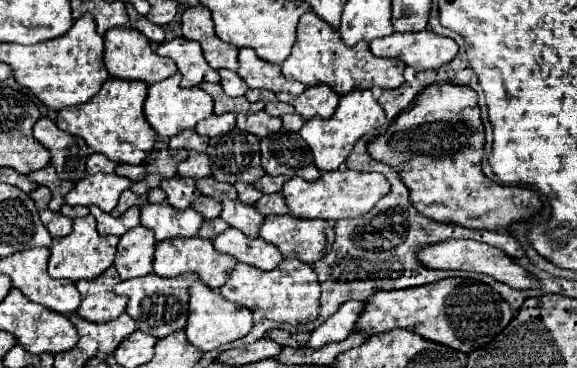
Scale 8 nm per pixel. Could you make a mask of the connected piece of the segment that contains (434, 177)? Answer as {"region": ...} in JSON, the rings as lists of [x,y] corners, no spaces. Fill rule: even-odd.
{"region":[[[433,83],[417,95],[407,111],[397,115],[383,135],[367,145],[367,151],[375,161],[391,165],[399,173],[409,187],[413,207],[433,221],[499,231],[537,215],[541,201],[535,191],[497,185],[483,175],[483,145],[477,93],[469,87]]]}

